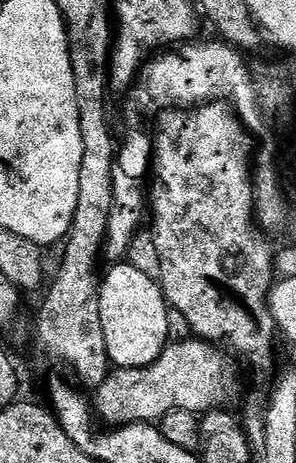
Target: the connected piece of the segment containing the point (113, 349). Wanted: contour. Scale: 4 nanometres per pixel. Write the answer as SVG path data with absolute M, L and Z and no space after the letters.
M116 262L111 265L112 269L102 276L102 283L98 289L98 299L100 301L100 313L102 314L102 331L106 334L106 350L109 361L116 368L146 368L153 364L169 342L167 338L167 310L170 307L164 298L164 289L157 281L146 278L139 270L134 270L126 262Z

